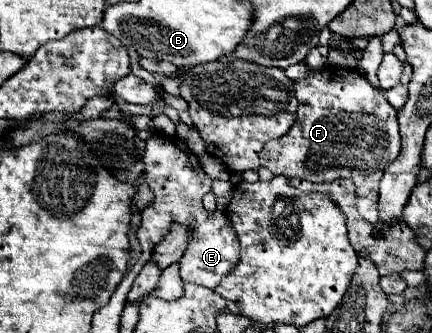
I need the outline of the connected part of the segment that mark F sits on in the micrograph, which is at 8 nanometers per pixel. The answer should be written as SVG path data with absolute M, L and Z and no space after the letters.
M324 67L322 71L312 71L308 79L296 81L296 99L298 113L296 121L286 135L280 139L272 139L260 151L260 165L268 167L274 175L298 177L312 183L326 183L336 179L352 179L358 191L358 211L360 215L376 223L378 221L378 183L384 169L398 157L400 153L400 133L398 133L398 117L396 109L386 101L386 91L374 87L362 71L346 69L346 67Z

